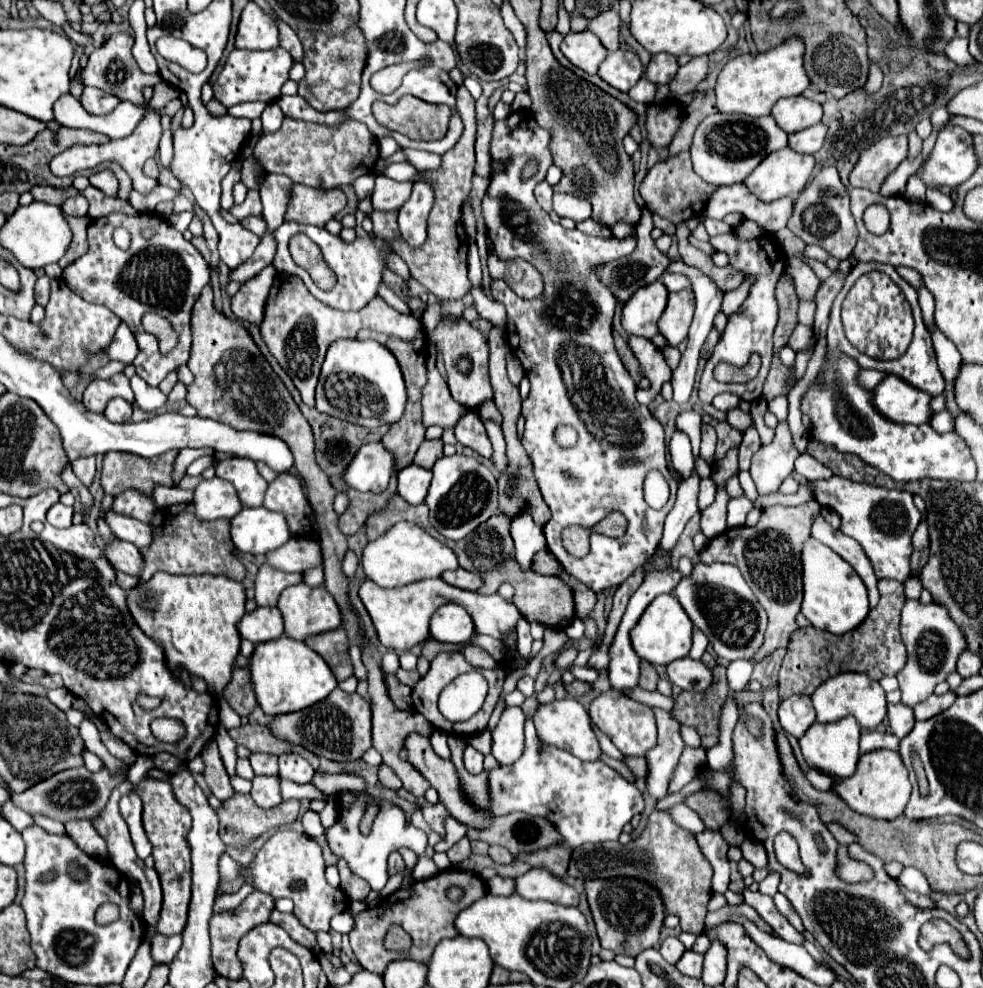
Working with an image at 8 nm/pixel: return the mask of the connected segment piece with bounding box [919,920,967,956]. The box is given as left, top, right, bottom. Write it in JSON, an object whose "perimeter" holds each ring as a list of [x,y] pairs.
{"perimeter":[[[931,920],[921,928],[919,946],[923,950],[931,950],[935,944],[943,944],[943,942],[947,942],[957,956],[961,956],[967,948],[961,934],[951,924],[947,924],[945,920]]]}

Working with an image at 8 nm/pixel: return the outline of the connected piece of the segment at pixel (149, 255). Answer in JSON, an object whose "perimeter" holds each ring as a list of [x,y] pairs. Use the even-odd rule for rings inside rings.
{"perimeter":[[[109,214],[105,218],[95,220],[89,226],[89,250],[79,260],[63,270],[65,282],[73,292],[83,296],[83,300],[107,306],[115,316],[125,322],[137,338],[139,354],[133,362],[137,368],[137,376],[141,376],[149,386],[157,386],[171,370],[187,364],[189,360],[189,338],[191,338],[191,308],[199,298],[203,286],[209,284],[211,268],[201,256],[201,252],[183,238],[179,230],[175,230],[167,220],[159,220],[149,214]],[[115,228],[127,228],[131,232],[131,248],[119,250],[113,242]],[[145,228],[155,228],[157,234],[153,238],[143,238]],[[145,312],[159,314],[167,318],[175,330],[179,332],[179,344],[173,352],[163,356],[159,352],[157,340],[141,328],[141,318]]]}

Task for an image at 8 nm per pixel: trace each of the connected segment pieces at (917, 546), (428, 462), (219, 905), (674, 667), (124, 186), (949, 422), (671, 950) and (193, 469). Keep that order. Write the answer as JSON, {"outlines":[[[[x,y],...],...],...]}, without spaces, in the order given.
{"outlines":[[[[925,519],[921,520],[915,534],[913,534],[913,550],[927,550],[929,548],[929,533]]],[[[425,440],[417,454],[415,454],[415,464],[431,470],[433,464],[443,456],[443,440]]],[[[245,884],[239,892],[217,896],[213,905],[214,914],[234,909],[235,906],[239,906],[239,904],[241,904],[241,902],[243,902],[251,892],[253,892],[253,886],[247,886],[247,884]]],[[[681,658],[671,662],[667,666],[667,676],[681,690],[691,690],[691,692],[705,692],[713,680],[711,668],[707,668],[701,660],[693,658]]],[[[111,164],[111,166],[115,166],[113,174],[115,174],[119,181],[118,196],[125,200],[125,198],[127,198],[127,194],[131,192],[131,178],[125,174],[125,171],[121,168],[121,166],[117,166],[117,164]]],[[[947,410],[937,412],[937,414],[933,414],[933,418],[931,418],[931,426],[933,426],[937,432],[941,432],[941,434],[953,432],[953,416],[951,416]]],[[[665,938],[659,946],[659,952],[661,956],[669,962],[669,964],[677,964],[677,960],[683,956],[685,952],[685,946],[681,944],[679,938]]],[[[203,456],[203,458],[197,458],[189,468],[187,468],[187,476],[199,476],[209,464],[213,462],[211,456]]]]}

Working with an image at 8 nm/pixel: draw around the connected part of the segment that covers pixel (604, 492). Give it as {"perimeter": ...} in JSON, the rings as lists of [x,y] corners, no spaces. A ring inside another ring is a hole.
{"perimeter":[[[515,112],[505,120],[495,120],[493,128],[493,140],[491,140],[491,162],[499,164],[497,170],[491,174],[491,184],[487,188],[487,194],[481,200],[481,212],[487,226],[487,236],[493,244],[493,252],[499,260],[509,258],[525,258],[531,262],[539,272],[545,272],[545,292],[537,300],[523,300],[503,280],[491,282],[491,296],[505,304],[507,308],[507,339],[512,351],[521,360],[527,378],[531,380],[531,392],[527,400],[523,402],[523,414],[525,414],[525,432],[521,438],[521,444],[535,466],[535,478],[539,482],[541,494],[551,508],[551,518],[543,526],[547,548],[551,554],[563,564],[563,568],[587,584],[593,592],[603,592],[611,586],[619,586],[625,578],[633,574],[635,568],[643,566],[645,560],[657,550],[661,534],[663,534],[663,522],[669,510],[675,504],[677,494],[677,482],[671,478],[667,468],[667,456],[665,456],[665,438],[663,438],[663,426],[659,420],[649,412],[647,406],[641,406],[635,400],[635,380],[625,370],[615,346],[613,346],[613,314],[615,314],[615,298],[613,294],[591,274],[593,266],[599,266],[609,260],[617,260],[621,256],[629,256],[635,250],[637,238],[601,238],[601,236],[589,236],[569,228],[563,228],[561,224],[553,224],[547,212],[537,204],[535,200],[535,178],[523,182],[521,180],[521,168],[527,160],[539,158],[545,162],[545,174],[547,168],[553,164],[551,152],[547,144],[551,142],[551,134],[547,134],[539,124],[535,124],[531,112]],[[557,424],[571,424],[579,432],[579,440],[573,448],[561,448],[553,442],[553,430]],[[649,470],[659,470],[667,478],[671,486],[671,498],[661,510],[653,510],[647,506],[643,498],[643,478]],[[611,512],[621,512],[627,518],[627,532],[621,538],[609,538],[605,534],[591,534],[591,552],[585,558],[573,558],[565,552],[561,544],[561,530],[571,524],[581,524],[587,528],[593,528],[603,518],[607,518]]]}

